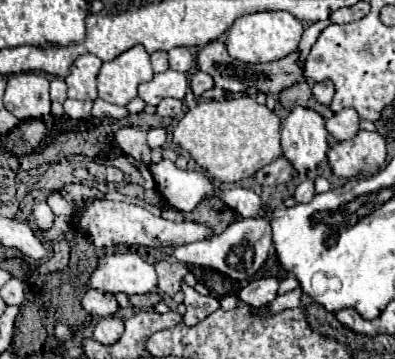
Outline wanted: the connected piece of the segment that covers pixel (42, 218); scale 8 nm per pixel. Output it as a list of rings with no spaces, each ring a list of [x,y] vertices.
[[[40,202],[34,206],[34,218],[36,218],[36,224],[40,230],[50,230],[52,224],[54,224],[54,214],[52,210],[46,206],[46,202]]]

